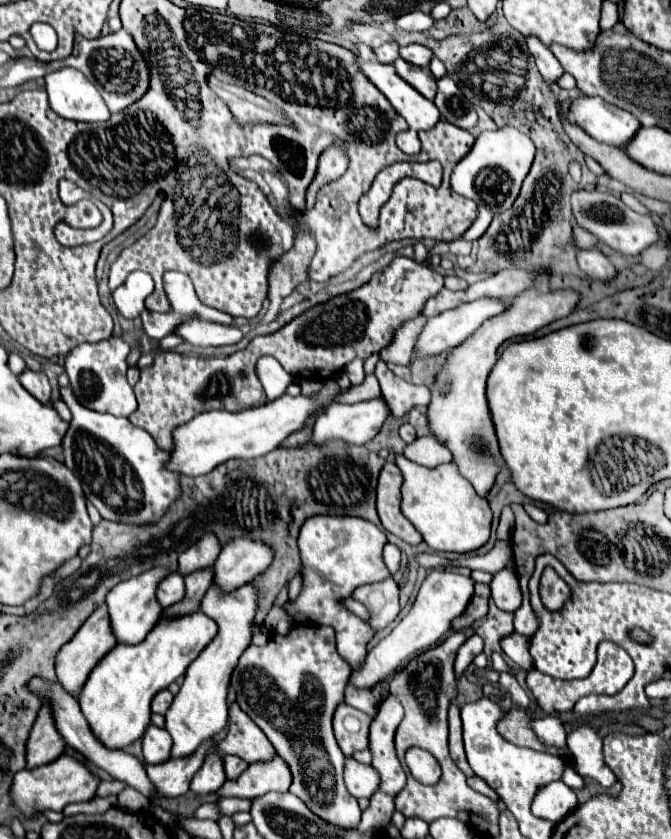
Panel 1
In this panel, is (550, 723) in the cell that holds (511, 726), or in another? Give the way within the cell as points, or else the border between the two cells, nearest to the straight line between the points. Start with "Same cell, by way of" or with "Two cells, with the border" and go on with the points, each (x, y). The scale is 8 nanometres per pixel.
Two cells, with the border (533, 717), (531, 720), (532, 729), (542, 743), (557, 747), (558, 749), (567, 749)

